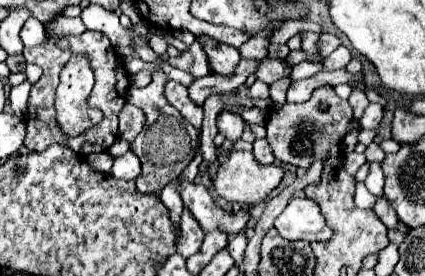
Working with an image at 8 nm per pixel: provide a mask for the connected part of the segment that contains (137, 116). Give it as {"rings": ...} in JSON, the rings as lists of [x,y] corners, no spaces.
{"rings":[[[126,103],[124,109],[120,111],[120,137],[132,143],[136,135],[142,131],[144,123],[146,123],[144,111],[132,103]]]}

